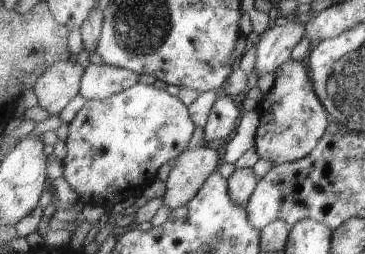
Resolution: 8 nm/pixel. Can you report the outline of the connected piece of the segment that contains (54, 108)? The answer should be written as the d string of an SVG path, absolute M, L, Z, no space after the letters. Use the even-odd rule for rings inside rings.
M58 61L50 67L44 76L38 79L34 93L39 106L49 115L58 116L66 105L81 94L82 77L85 69L74 61Z

